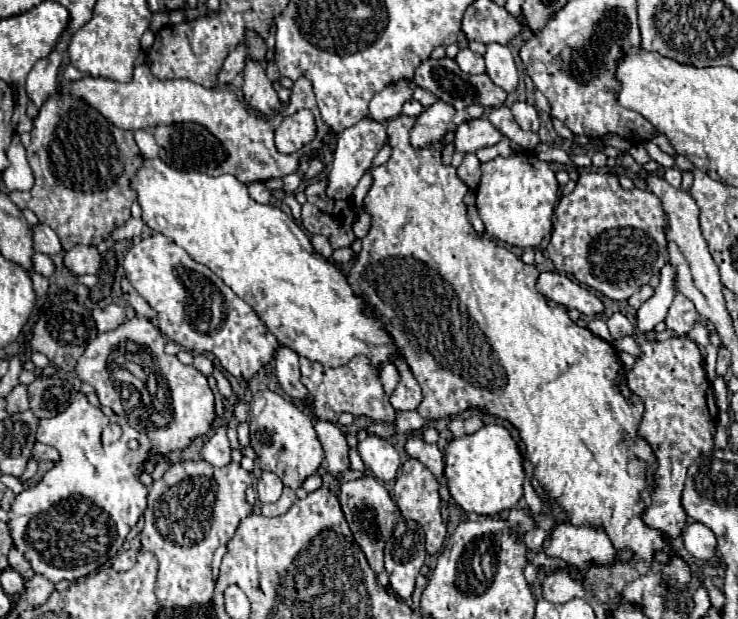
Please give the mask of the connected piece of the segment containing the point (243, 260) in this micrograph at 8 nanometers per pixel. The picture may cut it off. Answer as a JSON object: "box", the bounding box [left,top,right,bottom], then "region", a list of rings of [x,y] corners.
{"box":[130,157,396,369],"region":[[[154,157],[154,159],[144,159],[144,163],[142,163],[142,167],[136,171],[130,187],[138,193],[138,199],[136,199],[136,201],[138,201],[140,207],[142,207],[142,221],[144,221],[152,231],[162,233],[162,235],[166,235],[168,239],[174,239],[174,243],[180,245],[182,249],[186,249],[186,253],[188,253],[194,261],[206,265],[212,273],[216,273],[240,299],[244,299],[244,301],[260,315],[260,319],[266,323],[266,327],[270,327],[270,331],[274,331],[278,343],[288,345],[288,347],[294,349],[298,355],[302,355],[302,357],[306,357],[306,359],[310,359],[310,361],[318,361],[318,363],[322,363],[324,367],[338,367],[338,365],[342,365],[342,363],[348,363],[348,361],[350,361],[352,357],[356,357],[356,355],[366,355],[366,357],[380,369],[380,363],[386,361],[392,353],[396,353],[394,341],[392,341],[390,335],[382,329],[382,323],[378,323],[378,319],[374,319],[374,317],[366,311],[366,305],[362,303],[362,299],[358,299],[358,297],[350,291],[350,285],[346,283],[346,277],[338,271],[338,267],[336,267],[334,263],[330,263],[328,259],[320,257],[320,255],[312,249],[310,239],[308,239],[306,233],[300,229],[300,225],[296,225],[296,221],[294,221],[290,215],[286,215],[284,211],[280,211],[278,207],[256,203],[256,201],[248,195],[248,187],[246,187],[244,183],[240,183],[238,179],[234,179],[234,175],[228,175],[228,173],[226,173],[226,175],[220,175],[220,177],[210,177],[210,175],[206,175],[206,173],[202,173],[202,171],[178,171],[178,169],[166,165],[160,157]]]}

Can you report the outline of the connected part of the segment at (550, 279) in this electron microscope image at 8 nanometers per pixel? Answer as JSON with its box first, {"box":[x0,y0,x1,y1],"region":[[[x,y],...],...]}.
{"box":[538,271,604,319],"region":[[[550,271],[540,273],[538,289],[546,299],[550,299],[558,305],[564,305],[566,309],[578,309],[582,315],[586,315],[590,319],[604,311],[604,305],[598,295],[594,295],[586,287],[574,283],[572,279],[568,279],[562,273],[550,273]]]}

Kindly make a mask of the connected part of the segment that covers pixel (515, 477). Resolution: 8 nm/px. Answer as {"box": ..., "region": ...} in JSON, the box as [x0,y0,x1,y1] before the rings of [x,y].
{"box":[444,425,522,515],"region":[[[484,425],[472,435],[454,439],[444,451],[444,463],[450,495],[466,513],[498,515],[512,509],[522,497],[522,455],[516,441],[502,425]]]}

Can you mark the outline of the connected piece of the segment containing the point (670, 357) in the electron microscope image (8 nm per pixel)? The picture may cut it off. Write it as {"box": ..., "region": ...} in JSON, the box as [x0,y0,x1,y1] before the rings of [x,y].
{"box":[628,337,718,539],"region":[[[670,337],[666,341],[642,341],[640,349],[642,349],[642,357],[636,359],[634,369],[628,373],[628,387],[634,395],[640,397],[640,401],[644,405],[644,415],[642,415],[642,421],[638,427],[638,435],[644,441],[648,441],[648,445],[652,447],[652,451],[656,455],[656,463],[658,463],[658,467],[654,471],[654,475],[658,475],[658,483],[652,487],[652,503],[650,503],[650,507],[646,507],[642,511],[642,519],[650,529],[660,531],[666,539],[676,539],[676,537],[680,537],[682,529],[686,527],[686,511],[680,505],[680,495],[684,489],[687,470],[690,463],[694,463],[694,459],[698,459],[698,455],[714,449],[712,429],[716,429],[718,407],[716,407],[712,391],[710,391],[712,385],[706,379],[706,373],[702,369],[700,349],[694,341],[690,341],[688,337]]]}

